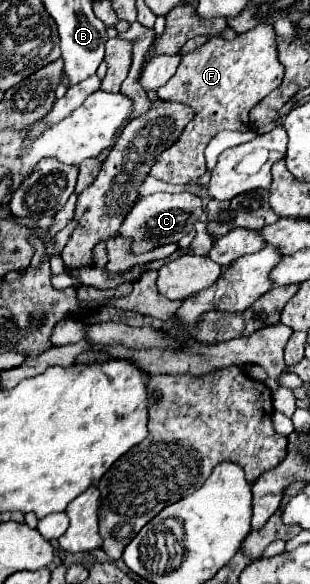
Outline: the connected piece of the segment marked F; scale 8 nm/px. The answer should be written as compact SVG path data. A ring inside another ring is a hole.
M256 26L234 40L210 38L202 48L182 56L176 74L158 88L164 102L180 102L196 110L196 118L184 128L178 142L156 156L150 176L168 184L188 184L204 174L204 148L222 130L250 130L248 112L282 82L284 68L276 58L276 32L272 26Z

